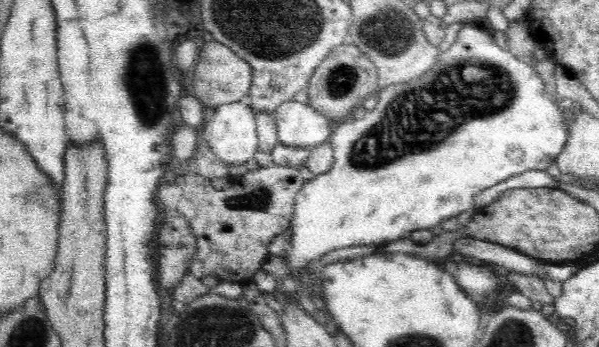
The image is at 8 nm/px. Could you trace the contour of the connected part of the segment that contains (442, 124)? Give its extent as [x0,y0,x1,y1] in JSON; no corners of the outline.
[273,25,571,301]

